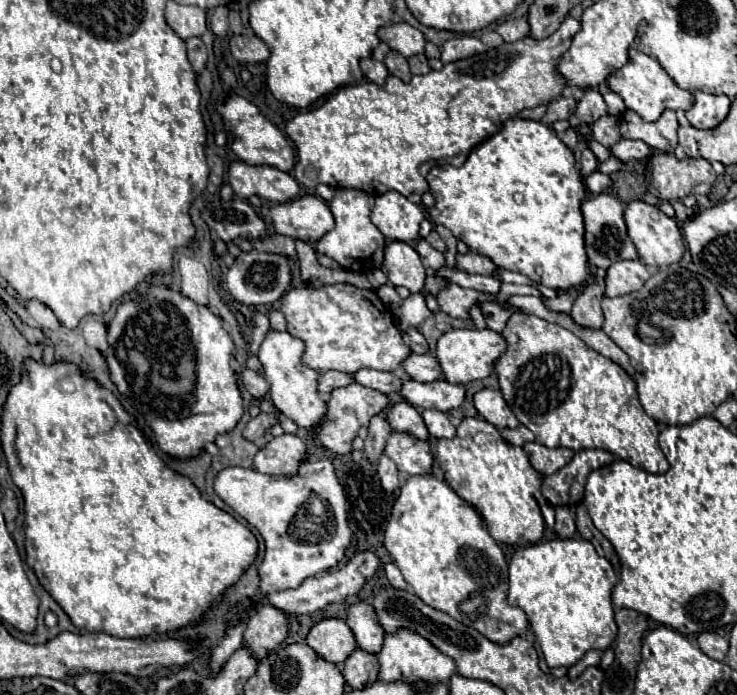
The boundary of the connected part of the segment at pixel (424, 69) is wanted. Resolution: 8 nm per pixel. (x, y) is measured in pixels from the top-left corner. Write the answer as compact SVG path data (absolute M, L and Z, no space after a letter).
M417 54L417 56L411 56L409 58L409 68L413 74L427 74L431 68L427 64L427 58L425 54Z

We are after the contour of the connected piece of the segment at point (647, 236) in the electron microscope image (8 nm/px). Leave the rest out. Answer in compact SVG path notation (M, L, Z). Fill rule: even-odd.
M633 200L627 204L623 218L627 224L627 234L629 234L631 242L635 244L635 250L637 250L639 258L643 260L643 264L647 264L651 268L661 268L661 266L669 266L669 264L681 260L681 256L685 252L681 230L677 228L675 220L665 216L663 212L659 212L657 206L649 206L641 200Z

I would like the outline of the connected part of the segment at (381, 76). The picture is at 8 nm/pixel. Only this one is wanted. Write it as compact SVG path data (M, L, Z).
M361 58L361 70L363 74L367 76L367 80L375 82L377 86L383 86L385 84L385 78L387 78L387 68L383 62L377 62L373 58Z

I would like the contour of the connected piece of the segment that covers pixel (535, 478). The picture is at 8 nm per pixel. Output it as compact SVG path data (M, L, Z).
M480 417L464 418L455 438L439 440L437 462L445 472L445 482L483 516L489 534L497 542L525 546L543 538L545 520L541 520L536 497L541 496L541 483L546 476L529 464L523 448L505 442L493 424Z

